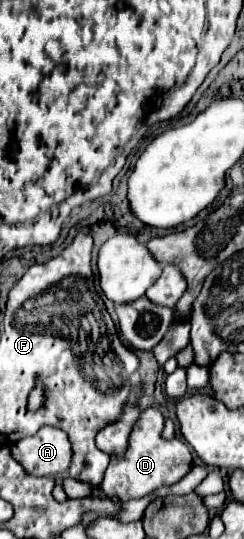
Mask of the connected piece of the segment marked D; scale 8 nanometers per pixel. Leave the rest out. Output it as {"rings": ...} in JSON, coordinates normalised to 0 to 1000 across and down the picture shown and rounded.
{"rings":[[[594,761],[578,776],[545,787],[545,798],[529,805],[529,827],[512,842],[463,842],[447,868],[430,872],[430,887],[414,894],[414,909],[447,920],[488,920],[504,931],[537,924],[586,924],[611,913],[643,909],[652,902],[701,902],[734,894],[775,872],[783,872],[783,835],[758,820],[734,813],[676,820],[660,816],[668,798],[668,768],[652,761]]]}

